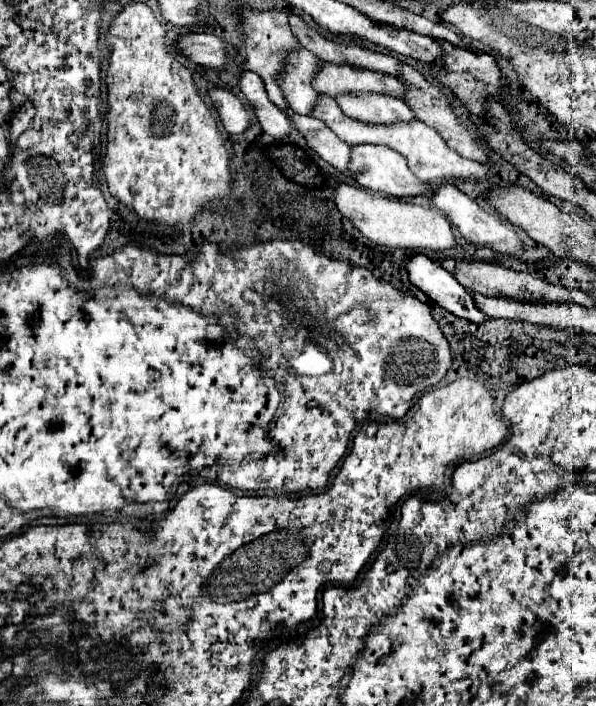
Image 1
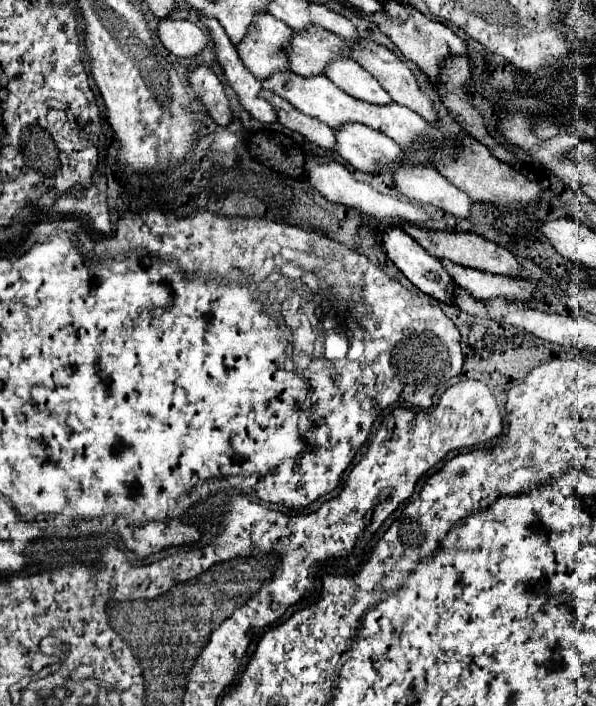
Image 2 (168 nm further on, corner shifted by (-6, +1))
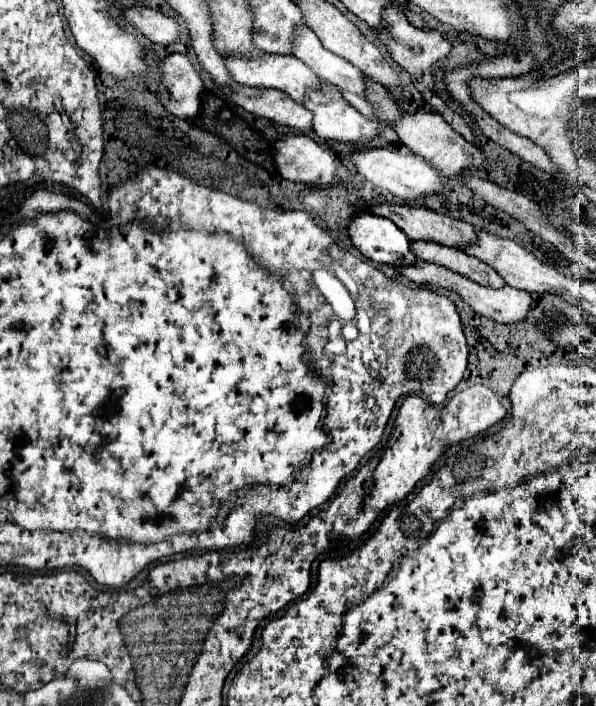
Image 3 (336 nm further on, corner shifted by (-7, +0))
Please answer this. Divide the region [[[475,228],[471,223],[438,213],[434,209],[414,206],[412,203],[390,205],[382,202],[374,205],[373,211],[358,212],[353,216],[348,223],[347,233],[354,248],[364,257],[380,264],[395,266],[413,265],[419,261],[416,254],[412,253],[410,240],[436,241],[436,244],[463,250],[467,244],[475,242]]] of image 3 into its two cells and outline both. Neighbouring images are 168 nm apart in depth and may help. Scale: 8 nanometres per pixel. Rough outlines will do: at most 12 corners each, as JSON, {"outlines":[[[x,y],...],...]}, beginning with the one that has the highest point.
{"outlines":[[[378,203],[408,240],[463,250],[476,239],[471,223],[434,209]],[[358,212],[348,238],[380,264],[419,261],[393,221]]]}

